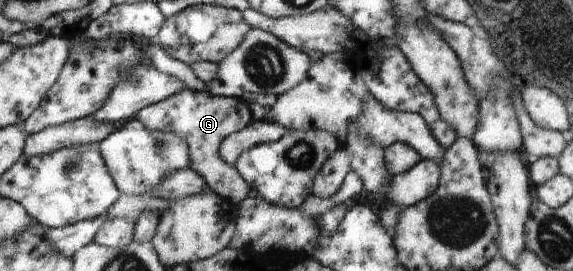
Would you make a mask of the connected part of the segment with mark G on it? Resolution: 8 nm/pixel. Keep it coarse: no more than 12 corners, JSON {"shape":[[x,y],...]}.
{"shape":[[185,89],[133,120],[189,146],[206,186],[235,206],[248,181],[220,155],[249,103]]}

